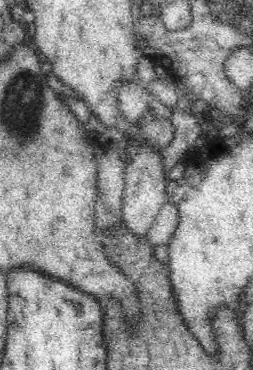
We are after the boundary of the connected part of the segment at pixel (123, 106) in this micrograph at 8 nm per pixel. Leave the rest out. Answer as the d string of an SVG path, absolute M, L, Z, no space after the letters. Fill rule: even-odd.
M139 79L138 82L120 86L117 89L117 95L120 99L120 109L132 123L136 123L144 115L144 111L151 111L166 120L173 114L174 109L162 105L158 99L153 99Z

